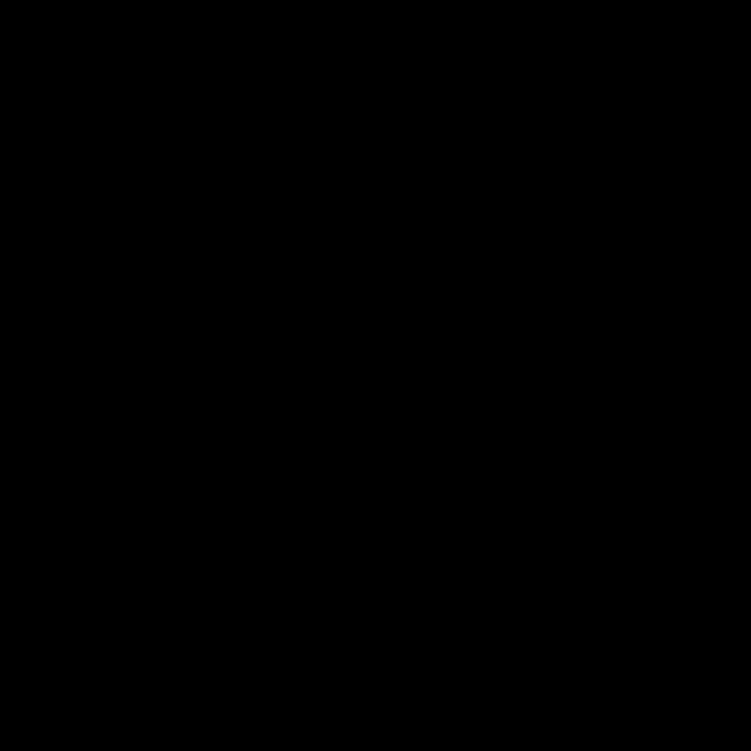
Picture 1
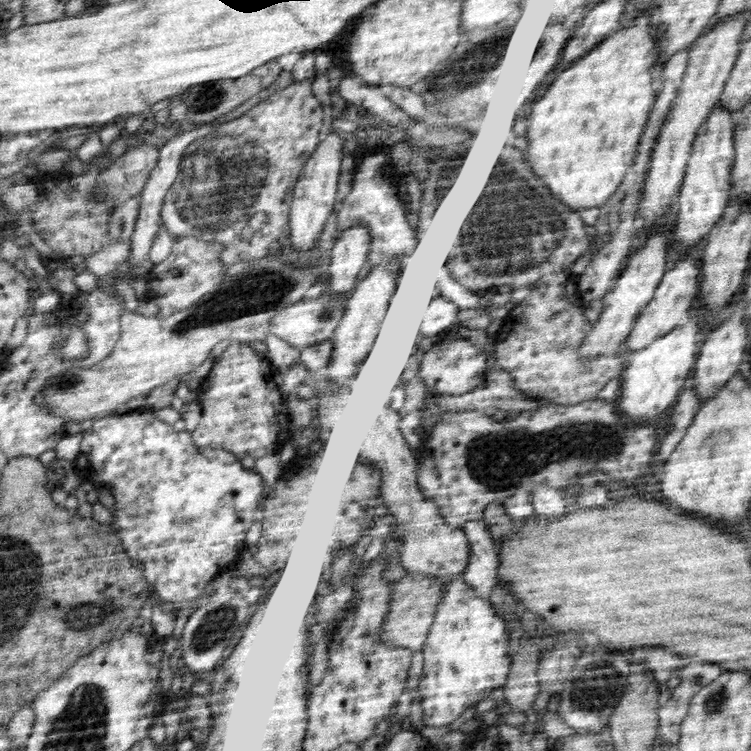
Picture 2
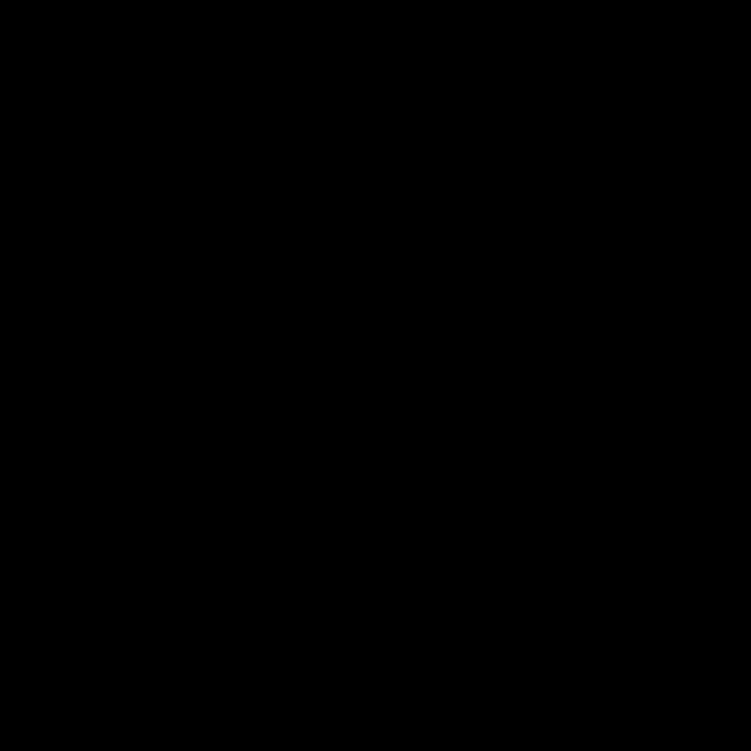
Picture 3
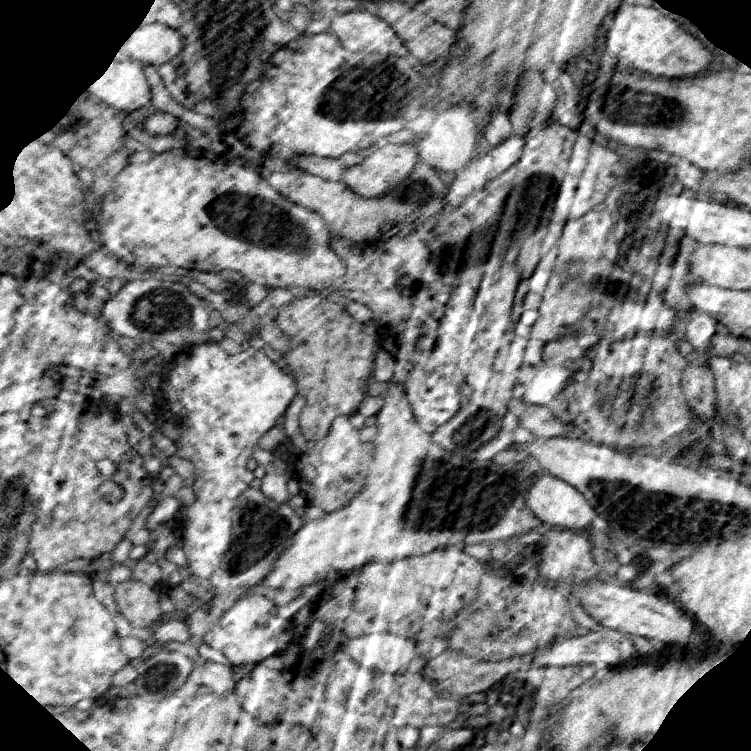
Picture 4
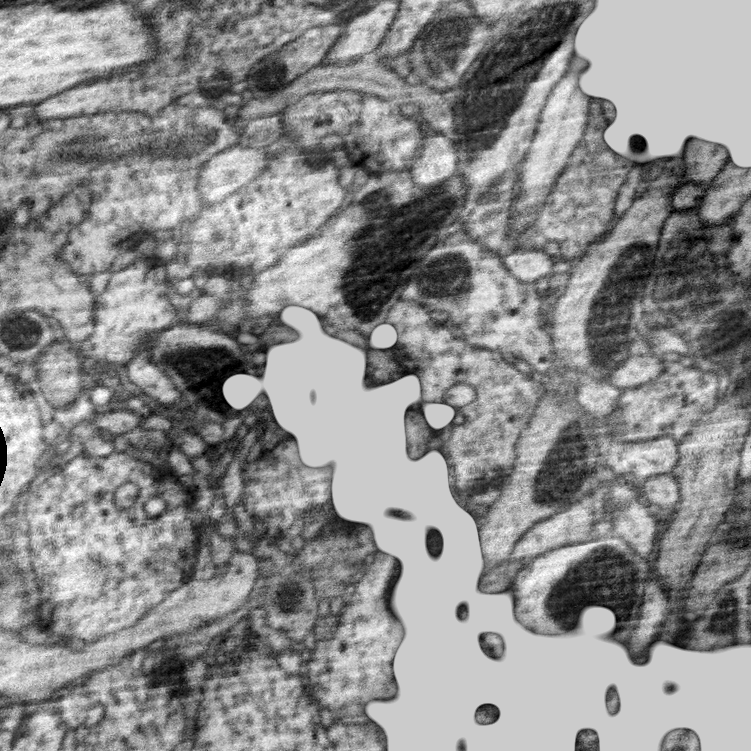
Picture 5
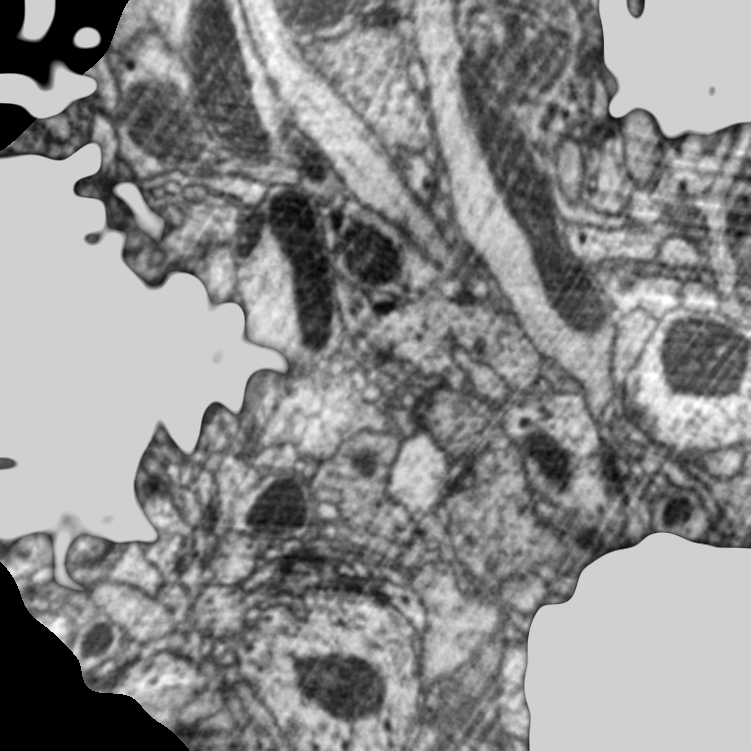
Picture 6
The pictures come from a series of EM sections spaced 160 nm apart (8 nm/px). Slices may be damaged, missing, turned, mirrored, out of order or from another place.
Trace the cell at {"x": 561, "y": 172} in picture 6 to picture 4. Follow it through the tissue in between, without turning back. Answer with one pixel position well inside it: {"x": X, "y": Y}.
{"x": 533, "y": 250}

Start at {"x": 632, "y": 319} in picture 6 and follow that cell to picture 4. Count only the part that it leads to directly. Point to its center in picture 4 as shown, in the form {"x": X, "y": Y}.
{"x": 379, "y": 174}

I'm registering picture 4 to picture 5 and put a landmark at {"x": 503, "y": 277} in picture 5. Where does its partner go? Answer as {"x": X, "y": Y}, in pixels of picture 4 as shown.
{"x": 534, "y": 375}

